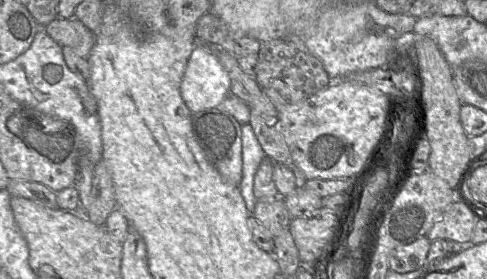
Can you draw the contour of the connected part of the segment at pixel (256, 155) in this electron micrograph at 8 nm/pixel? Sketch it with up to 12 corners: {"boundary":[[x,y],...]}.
{"boundary":[[242,125],[240,192],[254,215],[254,177],[266,158],[252,126]]}

